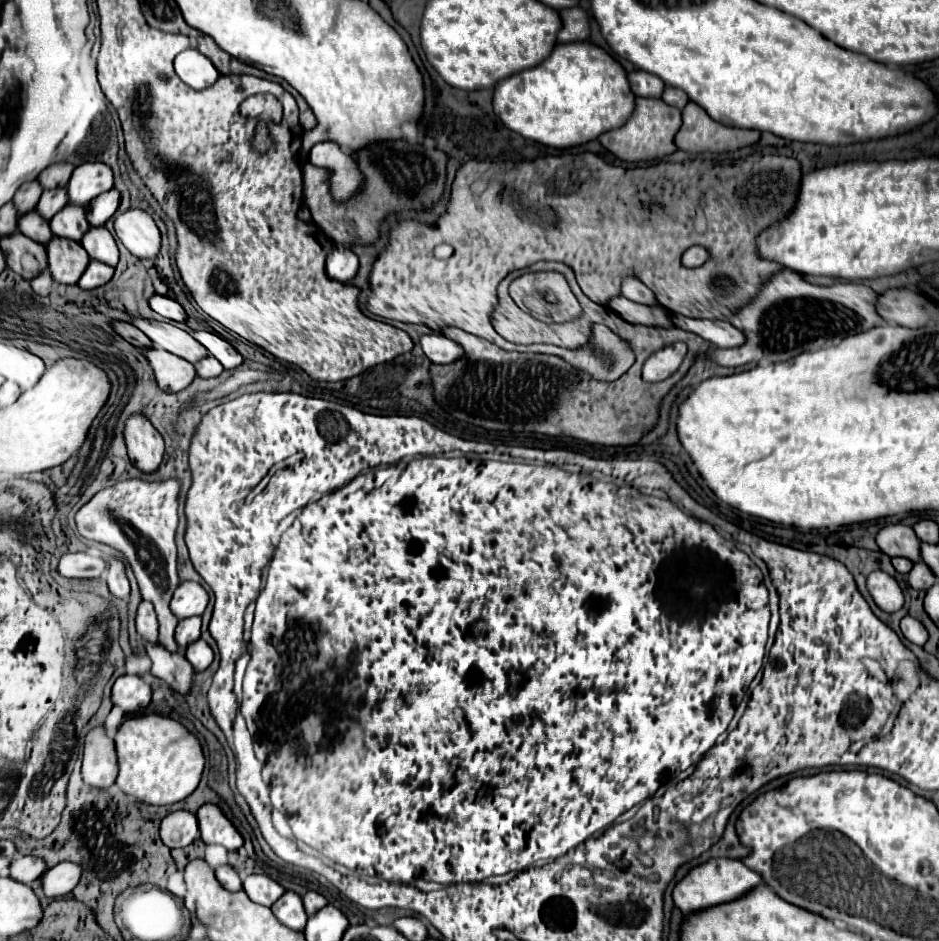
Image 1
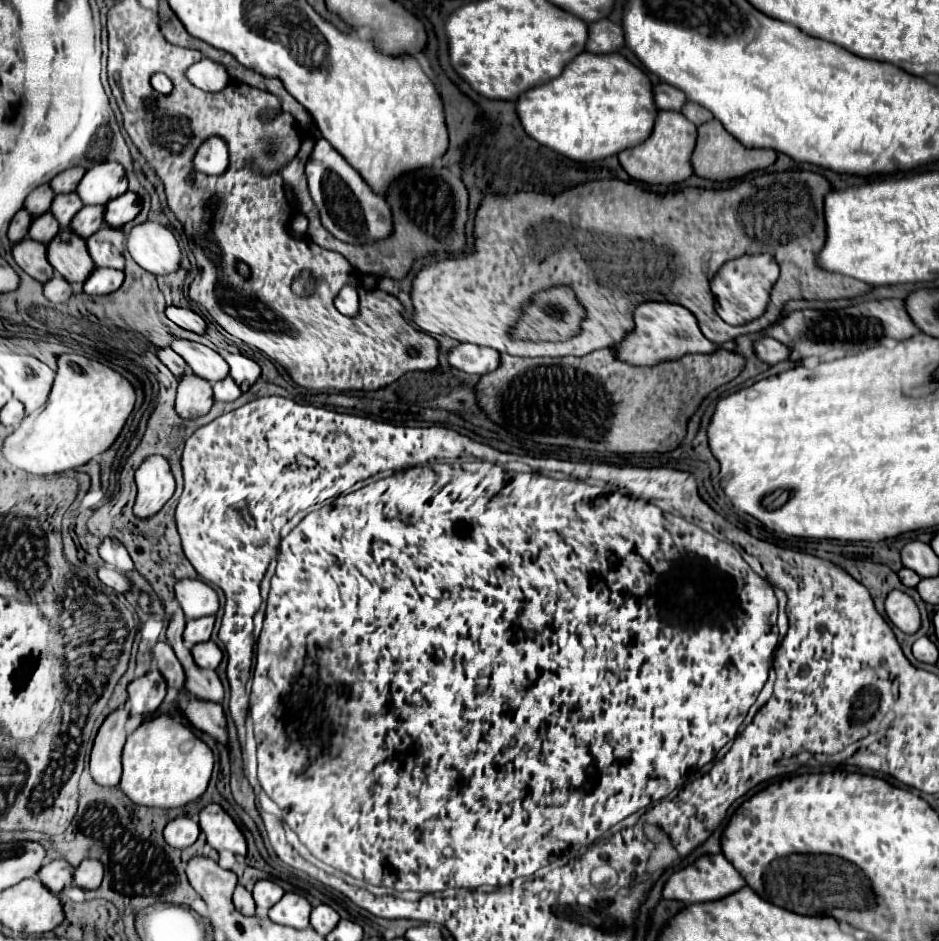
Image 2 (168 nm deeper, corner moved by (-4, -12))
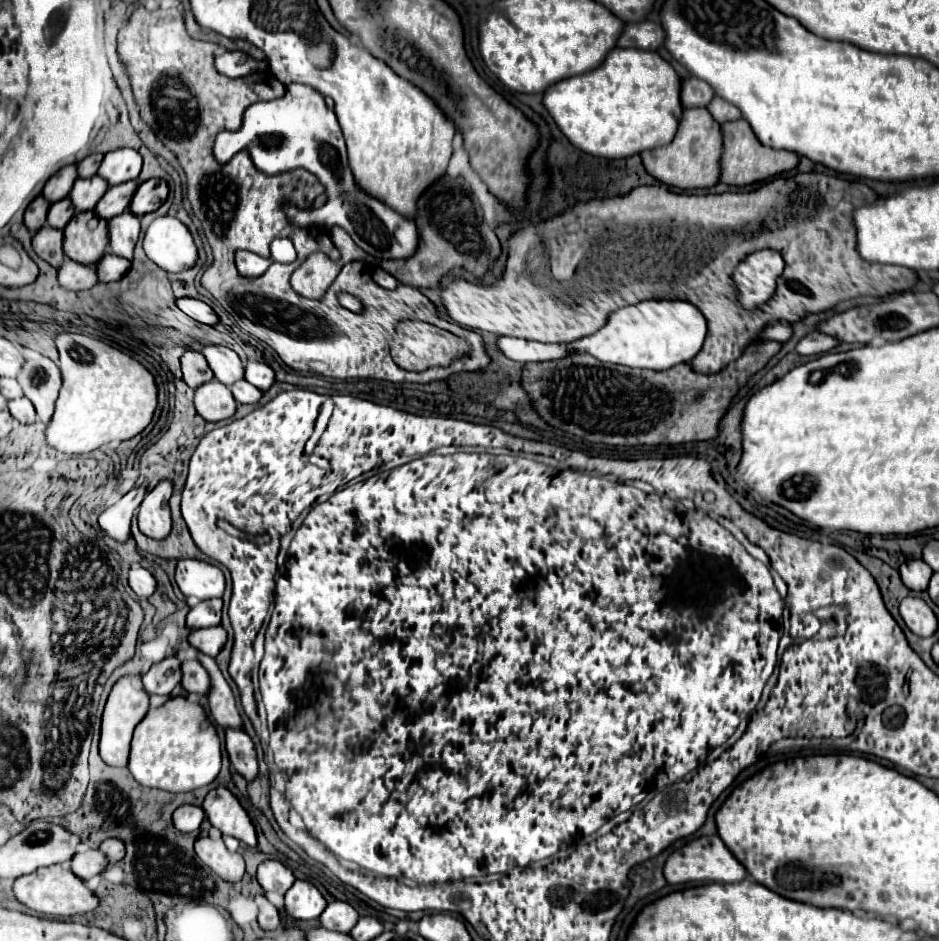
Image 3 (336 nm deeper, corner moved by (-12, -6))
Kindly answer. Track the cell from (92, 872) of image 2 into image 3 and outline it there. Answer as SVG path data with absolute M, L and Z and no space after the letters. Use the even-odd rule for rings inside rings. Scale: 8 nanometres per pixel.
M106 839L100 845L100 851L106 855L108 863L116 863L124 857L124 843L120 839Z

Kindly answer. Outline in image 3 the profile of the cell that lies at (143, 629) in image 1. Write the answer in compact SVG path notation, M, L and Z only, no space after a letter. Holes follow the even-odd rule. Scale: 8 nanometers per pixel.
M196 659L182 663L182 687L188 693L206 693L208 691L210 675Z

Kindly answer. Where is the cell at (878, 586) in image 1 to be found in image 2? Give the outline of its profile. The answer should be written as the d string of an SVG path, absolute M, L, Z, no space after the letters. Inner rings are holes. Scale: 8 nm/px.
M892 591L886 597L888 619L904 633L914 635L920 629L920 611L914 599L902 591Z

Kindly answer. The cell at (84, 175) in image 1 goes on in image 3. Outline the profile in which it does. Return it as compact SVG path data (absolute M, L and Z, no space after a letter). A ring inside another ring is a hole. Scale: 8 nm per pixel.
M116 149L104 155L104 161L98 169L98 175L108 181L108 187L120 185L126 181L136 181L142 169L142 157L134 149Z

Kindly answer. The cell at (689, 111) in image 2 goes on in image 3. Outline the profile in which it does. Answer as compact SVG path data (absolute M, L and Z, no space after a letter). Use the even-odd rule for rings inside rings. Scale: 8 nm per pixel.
M714 97L714 99L708 103L708 107L706 107L706 109L710 111L710 115L714 115L714 119L716 119L718 123L736 121L736 119L740 119L740 117L742 117L742 115L740 115L740 111L738 111L734 105L730 105L728 101L718 99L718 97Z

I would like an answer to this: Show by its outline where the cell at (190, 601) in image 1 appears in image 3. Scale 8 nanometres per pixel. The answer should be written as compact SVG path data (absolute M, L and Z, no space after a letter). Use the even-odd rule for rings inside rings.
M182 559L176 567L176 583L186 597L196 597L200 601L222 597L226 589L224 573L198 559Z

